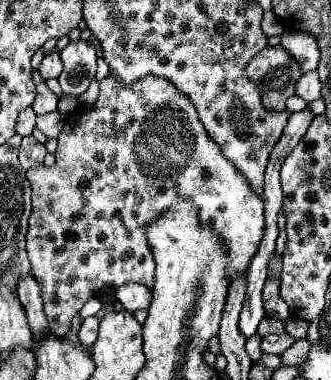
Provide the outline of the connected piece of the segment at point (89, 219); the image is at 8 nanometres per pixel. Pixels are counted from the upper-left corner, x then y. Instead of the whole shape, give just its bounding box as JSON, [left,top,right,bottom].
[27,76,263,336]

